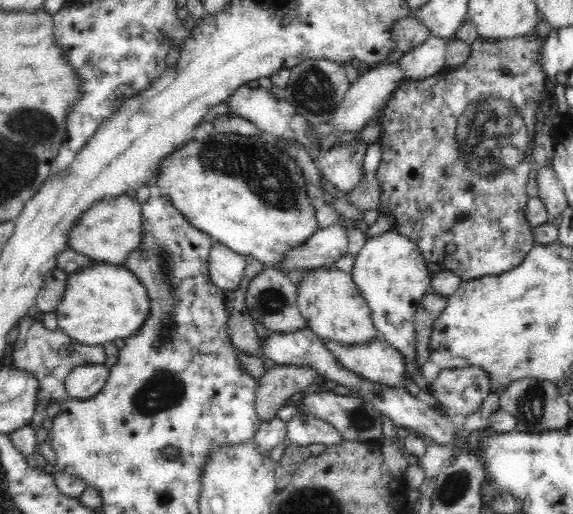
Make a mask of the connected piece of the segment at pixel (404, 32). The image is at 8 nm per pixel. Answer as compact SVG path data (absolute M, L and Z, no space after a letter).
M413 16L401 17L391 23L391 50L406 52L423 43L429 37L429 30Z

